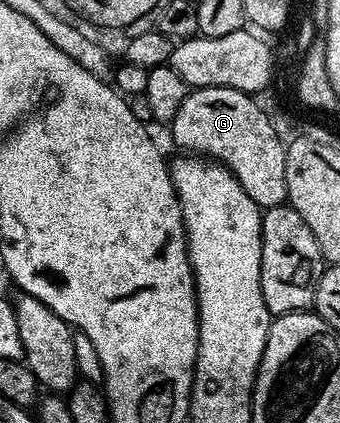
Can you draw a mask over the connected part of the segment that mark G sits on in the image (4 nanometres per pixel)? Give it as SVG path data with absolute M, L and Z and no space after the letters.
M195 88L188 91L185 102L181 102L181 110L171 119L169 131L175 144L187 154L199 158L210 158L224 164L241 182L245 194L253 198L260 209L280 207L287 200L286 190L286 147L285 140L278 136L271 125L272 117L266 116L257 108L254 95L233 90L232 88Z

